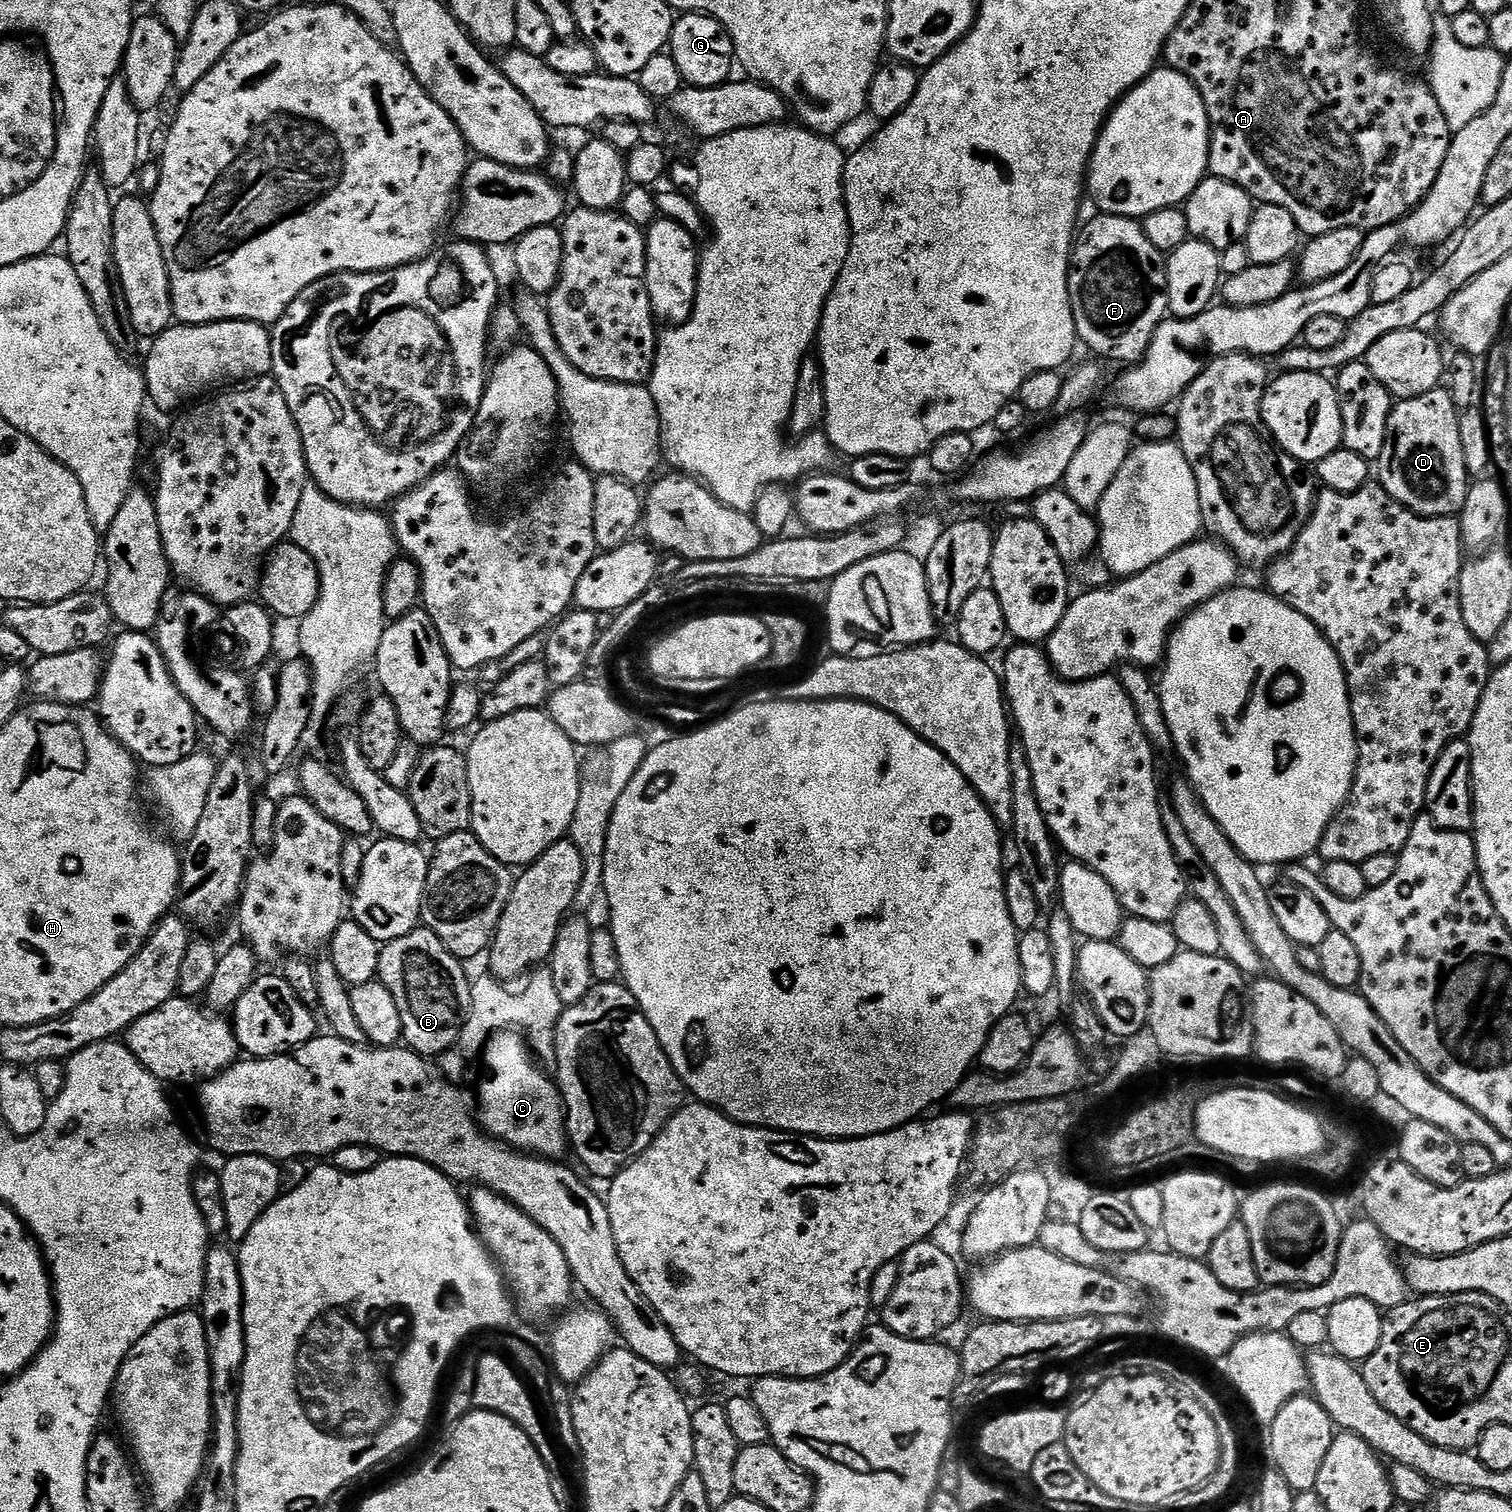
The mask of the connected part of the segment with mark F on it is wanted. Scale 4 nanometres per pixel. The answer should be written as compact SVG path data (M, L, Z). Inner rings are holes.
M1096 214L1075 237L1068 270L1068 293L1079 343L1108 360L1117 360L1120 366L1135 366L1143 360L1154 330L1169 315L1168 261L1165 253L1160 252L1158 246L1153 246L1150 238L1146 238L1139 219Z

